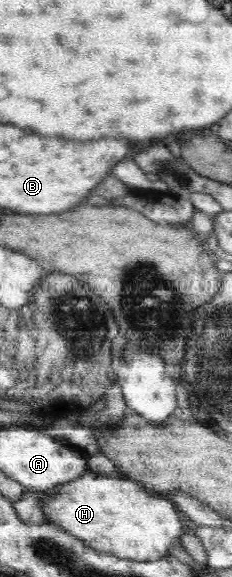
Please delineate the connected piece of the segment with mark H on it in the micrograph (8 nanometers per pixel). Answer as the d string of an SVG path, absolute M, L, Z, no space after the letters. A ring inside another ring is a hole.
M87 470L87 474L59 485L54 493L47 493L41 503L45 520L61 525L100 553L112 553L124 559L162 559L168 555L169 548L187 534L187 528L179 518L180 512L175 510L170 497L151 494L145 485L141 486L130 477L115 478L91 474L91 470Z

